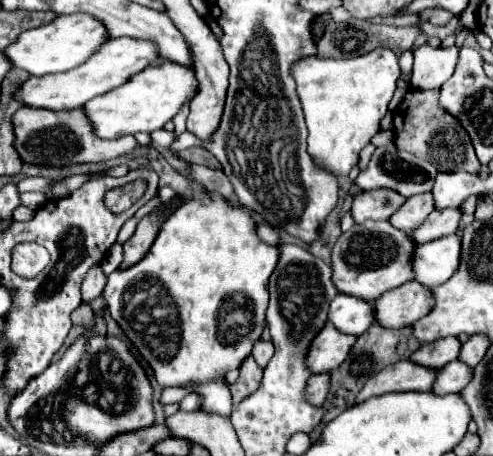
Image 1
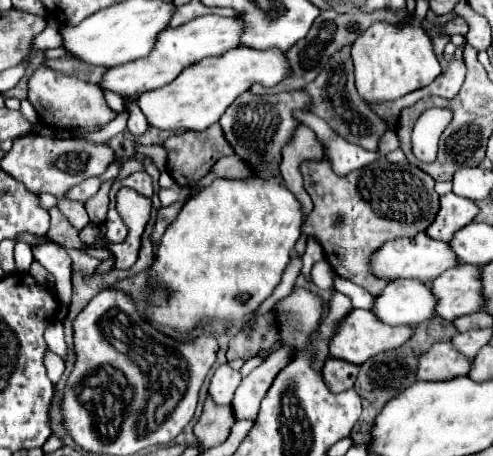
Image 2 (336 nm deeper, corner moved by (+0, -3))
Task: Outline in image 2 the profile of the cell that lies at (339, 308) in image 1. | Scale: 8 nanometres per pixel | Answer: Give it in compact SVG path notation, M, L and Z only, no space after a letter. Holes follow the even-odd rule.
M394 280L374 298L372 312L388 326L414 326L434 316L436 298L424 282Z

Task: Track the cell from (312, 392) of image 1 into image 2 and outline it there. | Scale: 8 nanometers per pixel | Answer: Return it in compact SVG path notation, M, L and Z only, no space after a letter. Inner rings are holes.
M328 358L324 362L322 376L324 376L326 386L332 392L344 392L344 390L350 390L354 386L356 376L358 376L358 366L350 364L350 362L344 362L344 360Z

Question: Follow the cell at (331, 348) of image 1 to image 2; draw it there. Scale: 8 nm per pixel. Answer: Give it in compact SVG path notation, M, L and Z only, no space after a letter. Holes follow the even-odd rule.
M352 310L334 330L334 338L328 344L330 356L332 358L340 358L352 364L364 364L368 358L386 352L386 350L394 350L398 346L402 346L402 342L406 342L412 336L412 326L386 326L382 322L378 322L378 318L370 312L370 310Z

